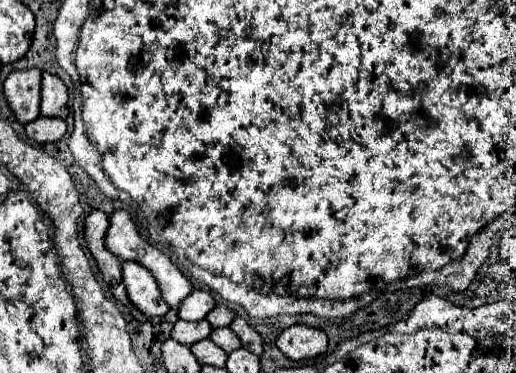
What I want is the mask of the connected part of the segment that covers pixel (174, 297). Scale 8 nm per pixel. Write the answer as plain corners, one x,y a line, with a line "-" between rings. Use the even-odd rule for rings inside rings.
117,210
111,214
111,226
109,226
109,232
105,236
105,244
107,248
119,258
119,260
133,260
145,268
151,270
151,274
155,276
159,288
161,288
161,296
163,300
173,308
173,306
179,306
191,292
193,292
193,284
181,274
181,270
171,262
171,258
167,254
163,254
161,250
153,248
135,228
133,220
131,220
131,214
125,212
125,210

